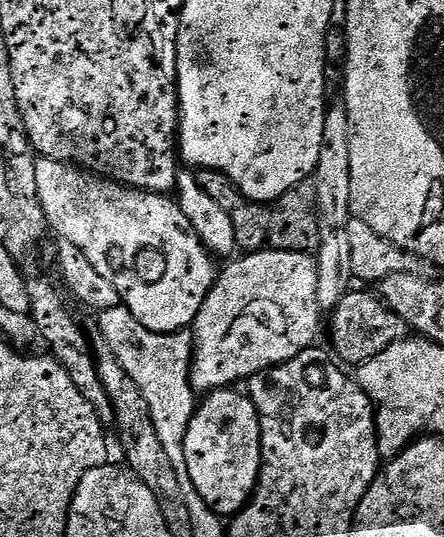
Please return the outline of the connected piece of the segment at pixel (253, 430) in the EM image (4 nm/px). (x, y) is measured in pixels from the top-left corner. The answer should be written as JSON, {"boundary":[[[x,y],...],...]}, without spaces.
{"boundary":[[[232,387],[222,388],[216,392],[208,393],[204,397],[205,400],[196,405],[188,426],[186,426],[185,436],[185,454],[186,454],[186,468],[189,471],[189,477],[193,483],[193,491],[197,492],[199,498],[205,503],[205,508],[212,510],[222,518],[232,518],[241,511],[242,508],[248,503],[249,497],[257,484],[257,475],[261,472],[261,416],[257,413],[257,405],[253,403],[252,399],[244,391],[233,392]]]}

